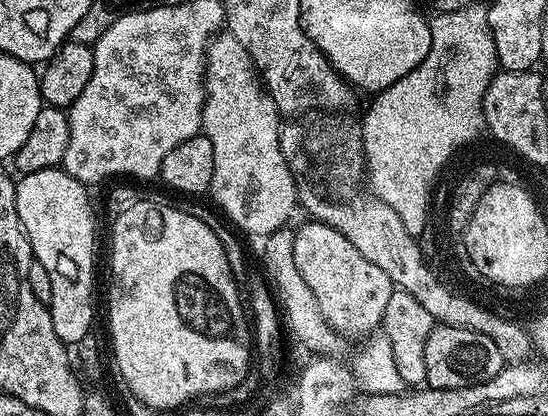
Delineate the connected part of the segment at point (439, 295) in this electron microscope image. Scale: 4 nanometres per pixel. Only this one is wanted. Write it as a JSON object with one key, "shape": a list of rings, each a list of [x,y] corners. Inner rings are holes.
{"shape":[[[314,110],[302,114],[294,123],[280,124],[281,152],[291,169],[297,197],[302,208],[310,211],[319,223],[334,227],[371,265],[379,265],[393,283],[394,288],[411,293],[438,324],[459,329],[471,329],[491,337],[499,345],[499,353],[505,360],[517,363],[531,351],[531,335],[515,320],[494,318],[478,310],[477,304],[469,306],[461,299],[452,299],[436,284],[416,238],[407,233],[399,213],[391,209],[367,186],[367,164],[361,119],[353,115],[340,115],[337,111]]]}

